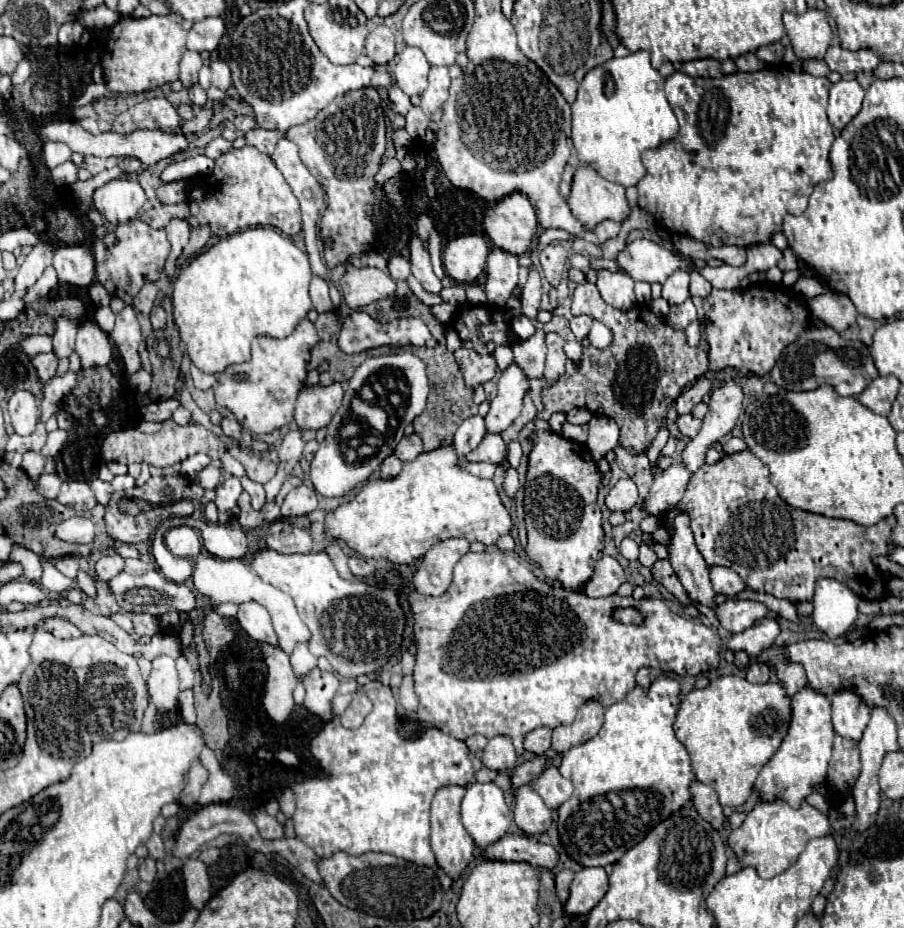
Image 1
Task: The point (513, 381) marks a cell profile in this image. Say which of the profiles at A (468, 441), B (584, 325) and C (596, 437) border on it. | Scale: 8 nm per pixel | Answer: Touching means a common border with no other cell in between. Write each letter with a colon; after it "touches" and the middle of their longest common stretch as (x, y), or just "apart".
A: touches (485, 425)
B: apart
C: apart

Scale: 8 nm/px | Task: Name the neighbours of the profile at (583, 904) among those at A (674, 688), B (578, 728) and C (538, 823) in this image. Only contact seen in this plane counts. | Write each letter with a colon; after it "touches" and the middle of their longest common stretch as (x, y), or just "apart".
A: touches (593, 866)
B: apart
C: apart

